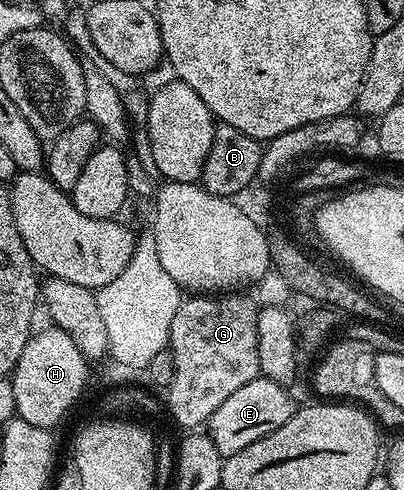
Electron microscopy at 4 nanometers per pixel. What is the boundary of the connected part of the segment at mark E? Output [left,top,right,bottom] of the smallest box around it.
[207,375,295,458]

